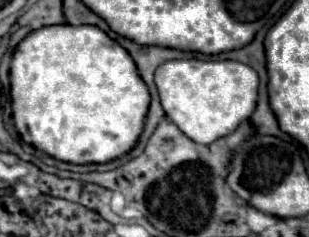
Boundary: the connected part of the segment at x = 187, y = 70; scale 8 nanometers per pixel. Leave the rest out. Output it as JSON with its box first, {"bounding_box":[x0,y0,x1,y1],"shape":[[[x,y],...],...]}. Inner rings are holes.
{"bounding_box":[156,57,258,145],"shape":[[[194,57],[166,61],[156,69],[156,87],[166,117],[192,141],[206,145],[234,133],[252,115],[258,99],[258,75],[240,61],[202,61]]]}

